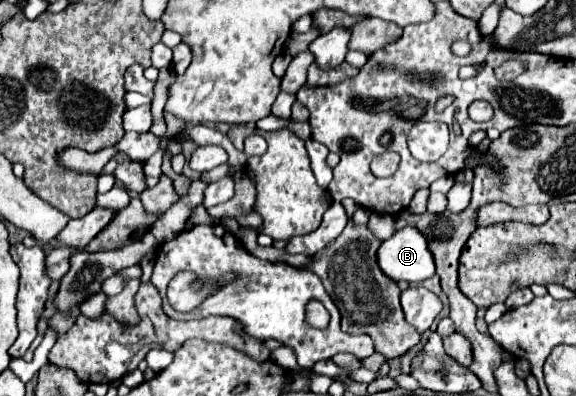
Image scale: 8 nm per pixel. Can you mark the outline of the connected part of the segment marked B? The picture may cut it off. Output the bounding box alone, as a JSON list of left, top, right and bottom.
[378,227,436,283]

